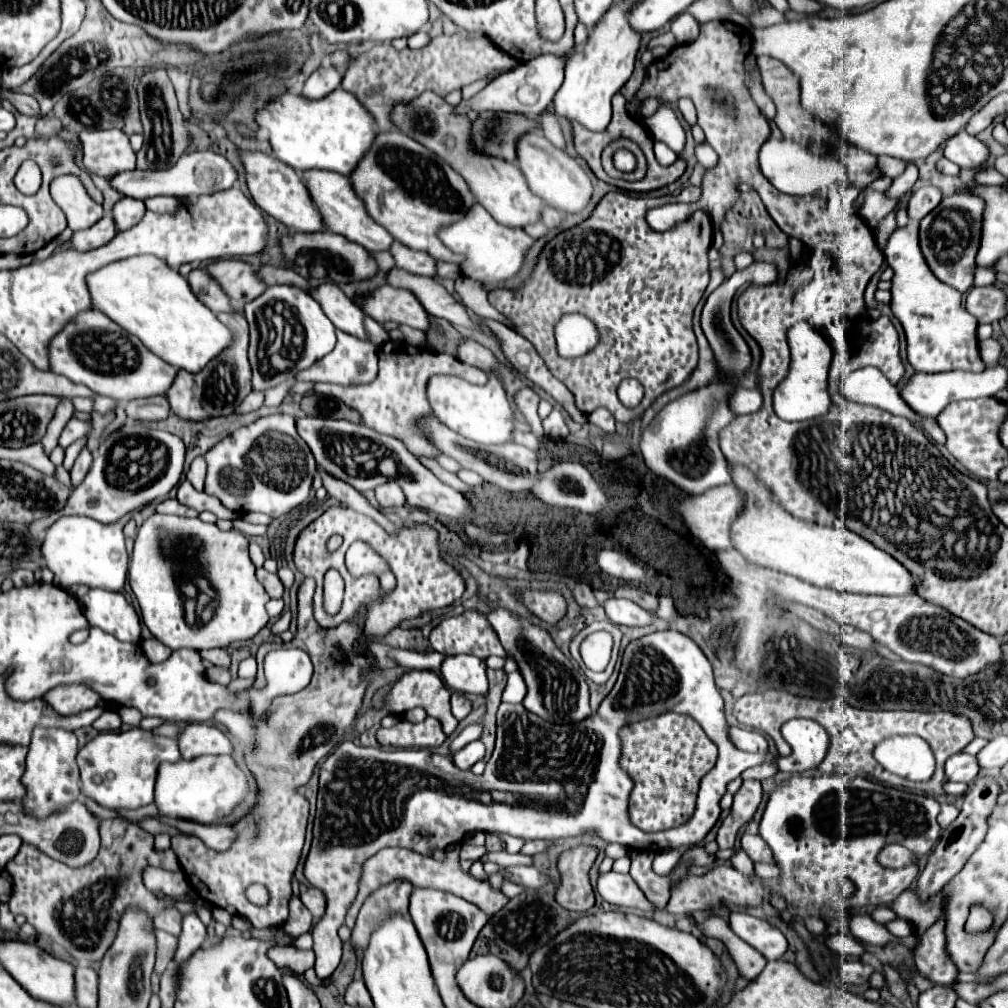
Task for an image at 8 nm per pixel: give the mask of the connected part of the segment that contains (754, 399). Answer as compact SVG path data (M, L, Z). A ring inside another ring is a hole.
M737 389L735 397L731 399L731 409L737 415L755 413L763 405L763 395L759 389Z

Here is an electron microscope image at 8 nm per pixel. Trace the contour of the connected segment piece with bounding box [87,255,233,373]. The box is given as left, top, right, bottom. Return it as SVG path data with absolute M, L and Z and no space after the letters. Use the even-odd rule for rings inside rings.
M153 255L115 261L105 269L91 273L87 285L99 311L131 335L139 337L147 349L175 369L199 373L211 359L233 345L231 329L193 295L187 279Z

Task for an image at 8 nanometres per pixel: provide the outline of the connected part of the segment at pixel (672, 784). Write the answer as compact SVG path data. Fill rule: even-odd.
M663 713L659 717L631 723L623 727L621 739L623 739L623 767L631 773L635 783L629 795L629 809L627 809L631 823L643 831L663 831L685 823L695 809L695 797L701 779L717 763L717 755L719 755L717 745L705 735L705 731L699 727L699 723L693 717L679 713Z

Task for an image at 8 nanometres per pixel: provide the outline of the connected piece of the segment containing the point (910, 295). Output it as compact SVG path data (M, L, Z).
M909 223L907 227L899 227L887 241L887 249L885 259L889 263L889 267L895 271L893 275L893 285L891 285L891 311L893 315L899 319L899 323L905 329L907 335L907 359L913 365L915 371L921 373L939 373L939 371L973 371L973 373L981 372L986 369L983 361L977 351L977 321L971 313L967 313L967 309L963 307L961 299L963 295L959 291L955 291L949 285L943 285L933 273L931 269L927 269L927 263L923 261L921 249L919 249L919 225L917 223Z

